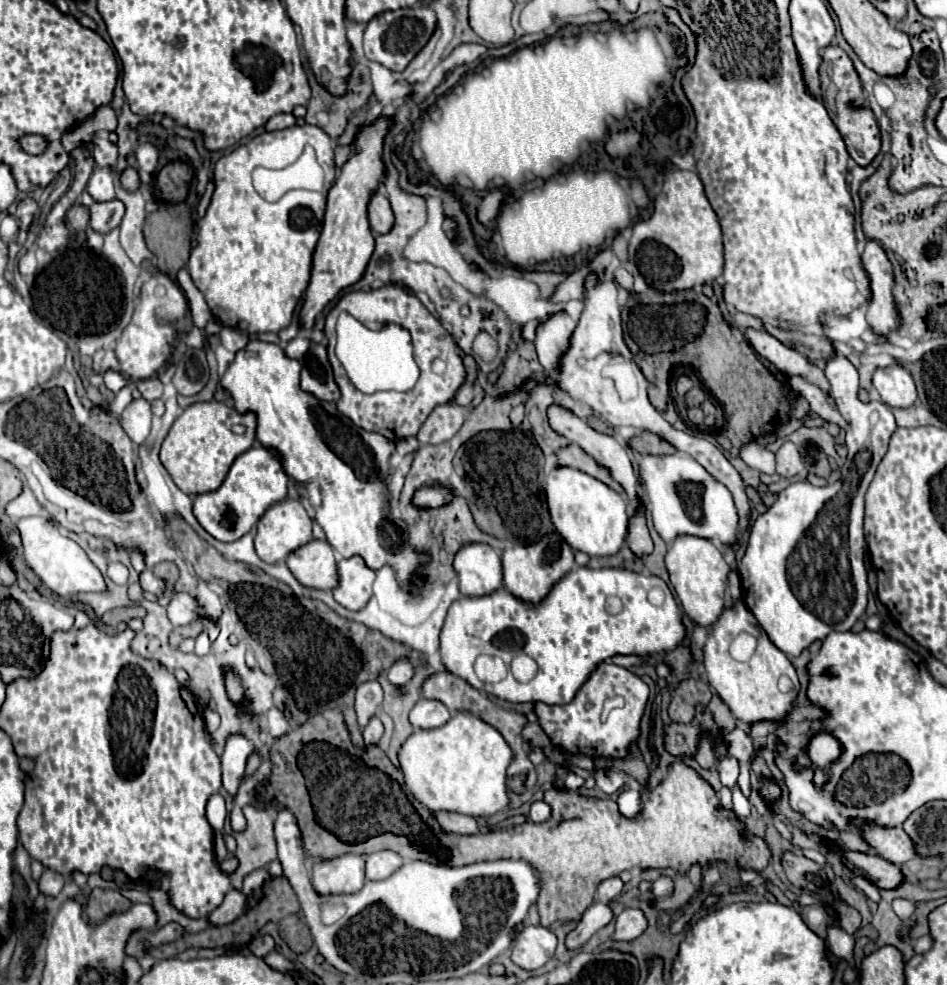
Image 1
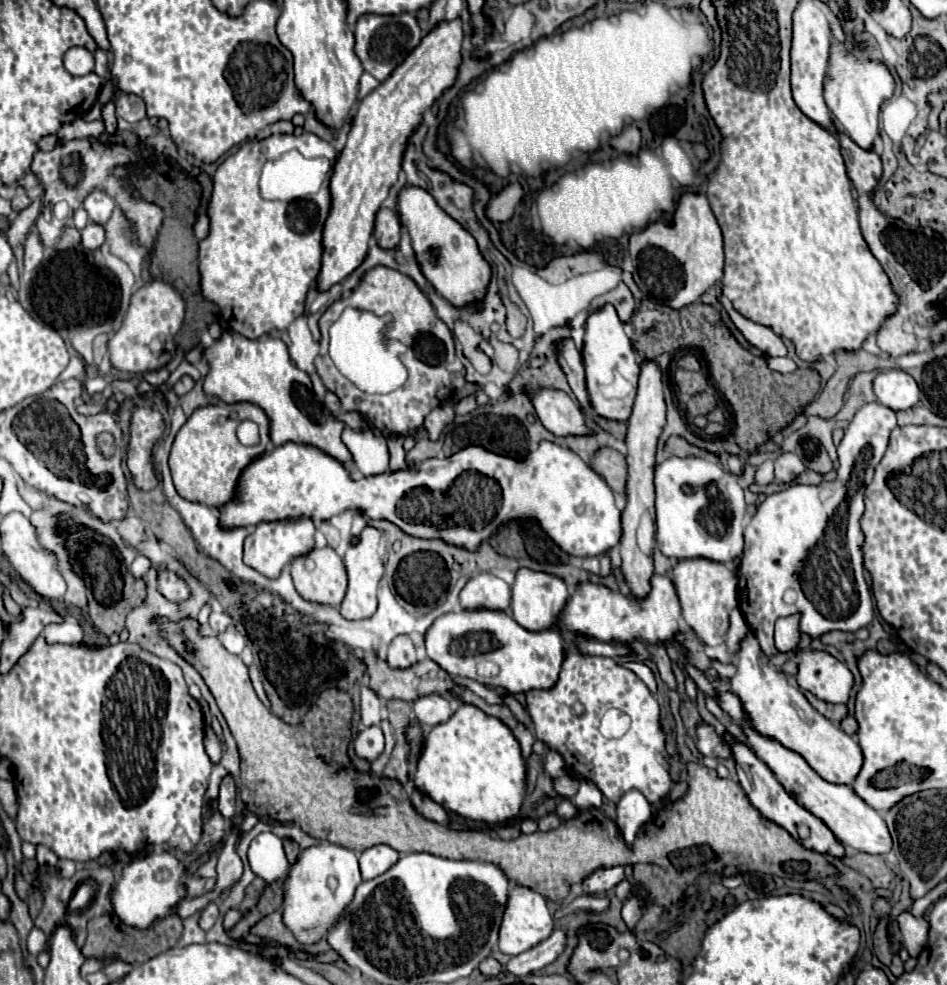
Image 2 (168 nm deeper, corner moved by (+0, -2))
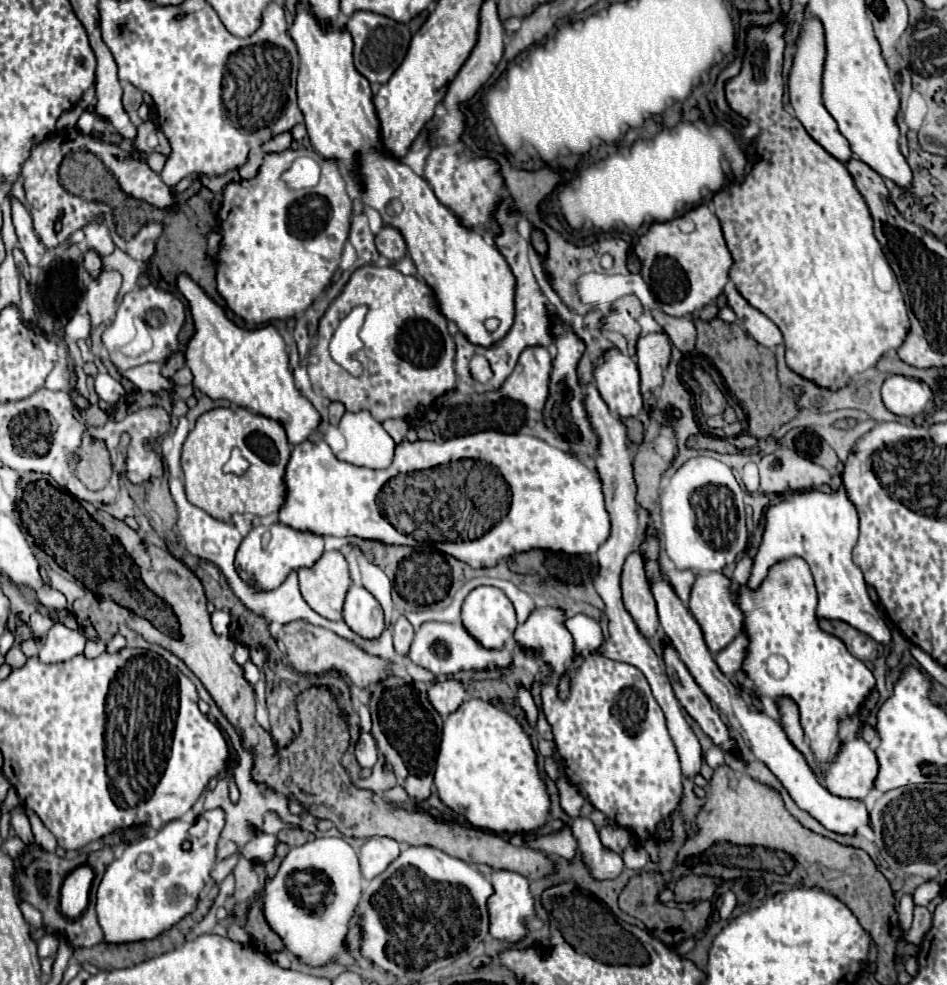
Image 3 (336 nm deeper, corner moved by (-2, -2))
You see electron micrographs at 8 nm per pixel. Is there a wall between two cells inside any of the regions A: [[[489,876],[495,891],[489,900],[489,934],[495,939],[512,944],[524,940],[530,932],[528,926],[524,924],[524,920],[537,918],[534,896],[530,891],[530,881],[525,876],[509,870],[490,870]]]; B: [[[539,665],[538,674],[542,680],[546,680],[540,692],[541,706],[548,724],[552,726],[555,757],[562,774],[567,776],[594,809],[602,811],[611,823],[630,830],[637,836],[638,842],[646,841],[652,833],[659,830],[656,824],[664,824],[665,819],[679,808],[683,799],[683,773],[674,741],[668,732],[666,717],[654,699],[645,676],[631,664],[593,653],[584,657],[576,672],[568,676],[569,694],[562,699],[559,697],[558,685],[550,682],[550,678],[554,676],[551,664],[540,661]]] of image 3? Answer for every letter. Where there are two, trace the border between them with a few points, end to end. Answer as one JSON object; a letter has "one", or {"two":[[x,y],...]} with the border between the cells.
{"A":"one","B":"one"}

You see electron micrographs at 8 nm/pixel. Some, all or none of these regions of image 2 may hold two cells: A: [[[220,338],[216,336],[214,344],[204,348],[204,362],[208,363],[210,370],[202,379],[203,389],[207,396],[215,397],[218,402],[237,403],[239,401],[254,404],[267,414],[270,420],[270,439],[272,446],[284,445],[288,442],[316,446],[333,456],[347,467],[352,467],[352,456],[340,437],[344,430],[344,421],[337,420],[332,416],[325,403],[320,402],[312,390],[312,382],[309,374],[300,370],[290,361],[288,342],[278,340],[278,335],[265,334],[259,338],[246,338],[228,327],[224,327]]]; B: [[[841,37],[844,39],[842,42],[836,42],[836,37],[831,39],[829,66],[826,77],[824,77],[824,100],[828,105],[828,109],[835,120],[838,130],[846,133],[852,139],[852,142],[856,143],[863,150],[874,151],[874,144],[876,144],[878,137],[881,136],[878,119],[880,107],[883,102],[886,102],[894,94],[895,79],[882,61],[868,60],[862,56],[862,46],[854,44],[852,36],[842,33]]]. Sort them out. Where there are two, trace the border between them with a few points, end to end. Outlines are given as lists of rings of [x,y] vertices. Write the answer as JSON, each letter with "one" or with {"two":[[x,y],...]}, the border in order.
{"A":"one","B":"one"}

